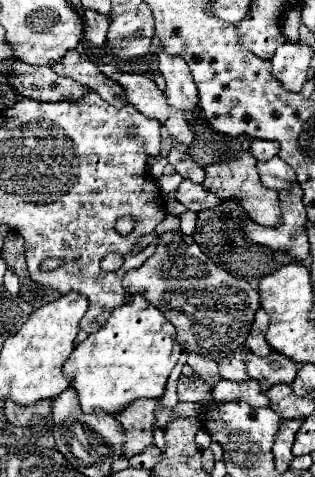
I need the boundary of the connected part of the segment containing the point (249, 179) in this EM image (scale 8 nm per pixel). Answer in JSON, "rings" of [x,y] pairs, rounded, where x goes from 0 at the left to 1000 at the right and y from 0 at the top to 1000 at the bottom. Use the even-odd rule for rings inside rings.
{"rings":[[[775,317],[762,325],[749,325],[743,333],[705,338],[705,342],[673,342],[654,350],[654,375],[648,375],[648,396],[686,405],[692,417],[711,421],[756,421],[762,434],[787,447],[787,455],[832,472],[832,476],[876,476],[889,472],[889,421],[883,421],[883,400],[870,396],[844,396],[825,384],[819,358],[813,358],[813,333],[800,329],[794,317]]]}

